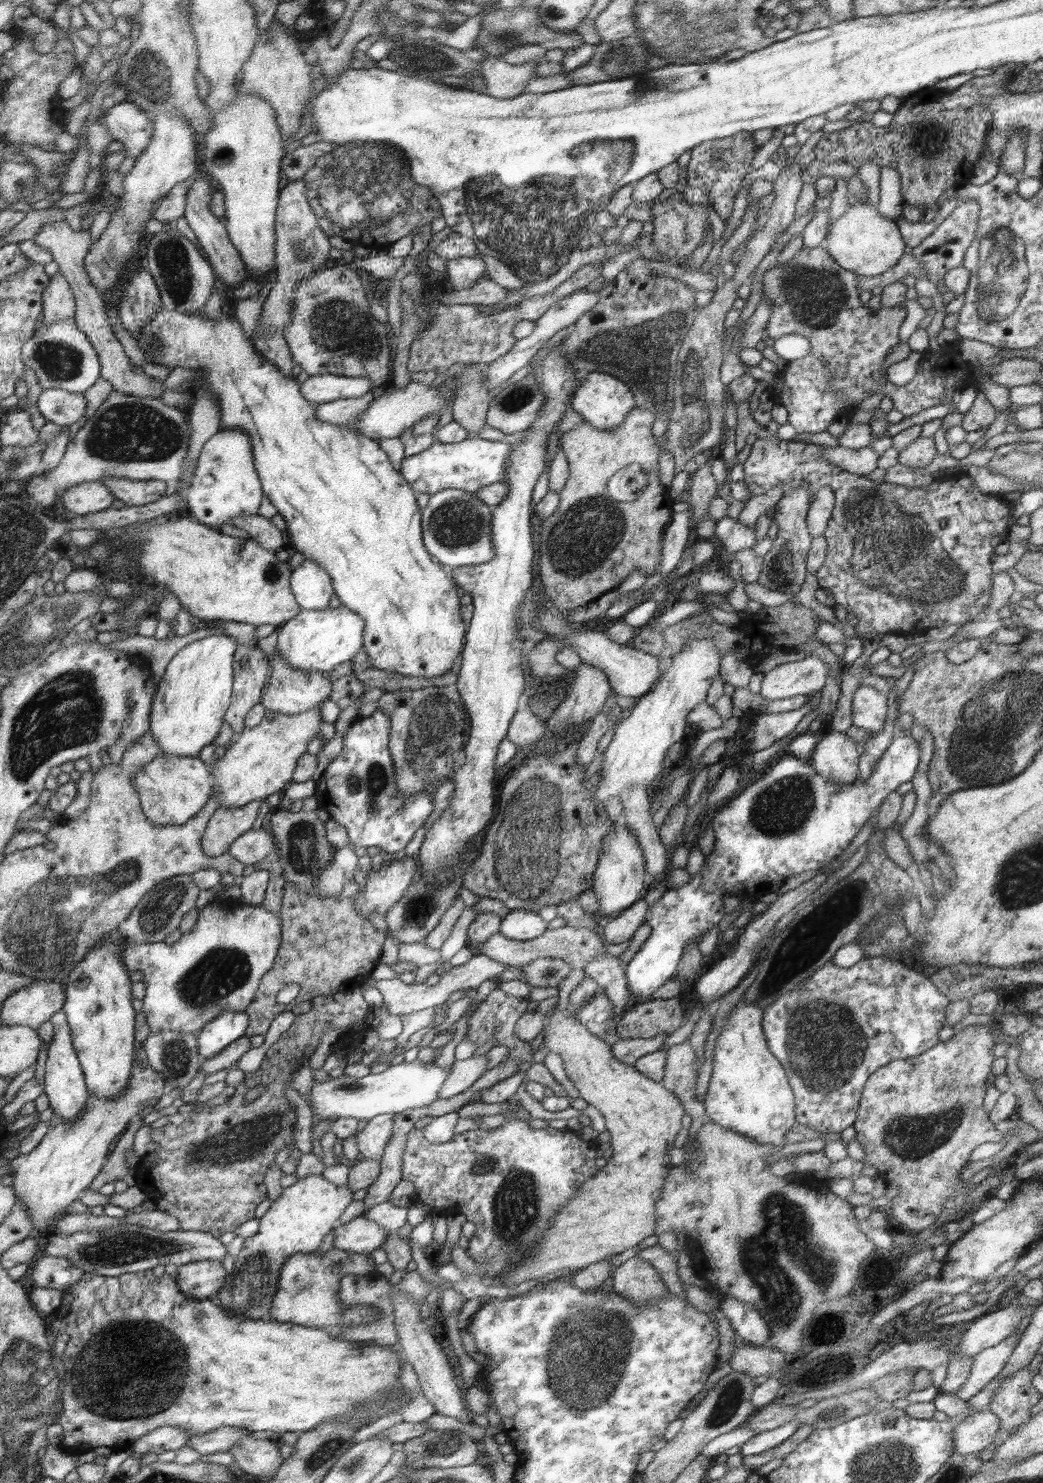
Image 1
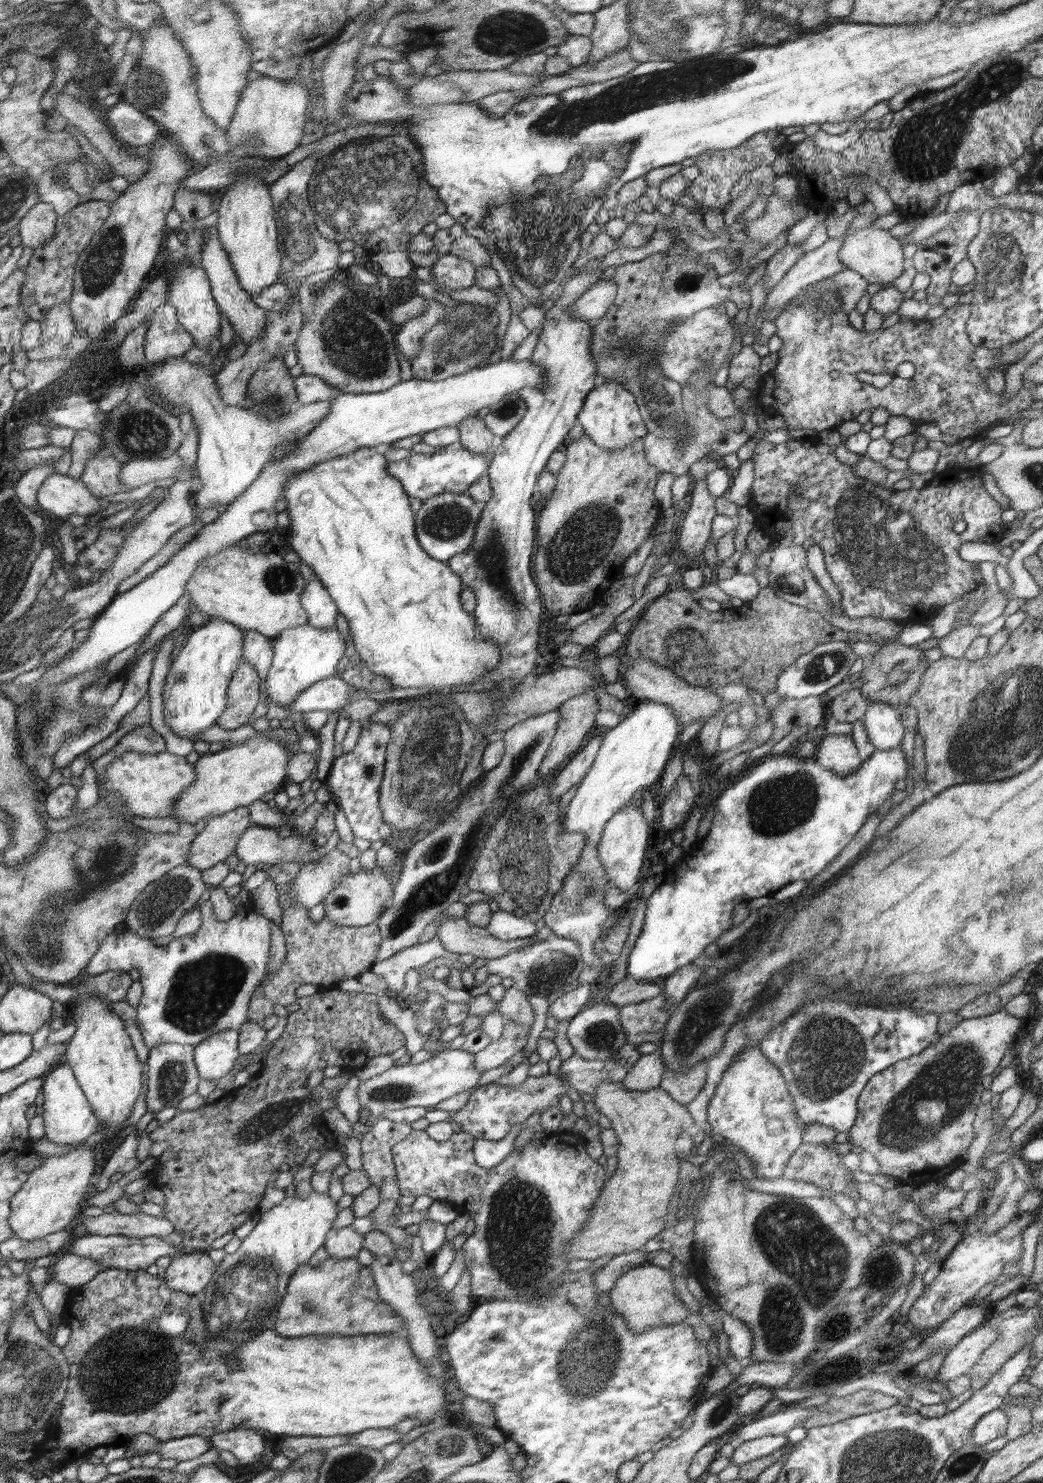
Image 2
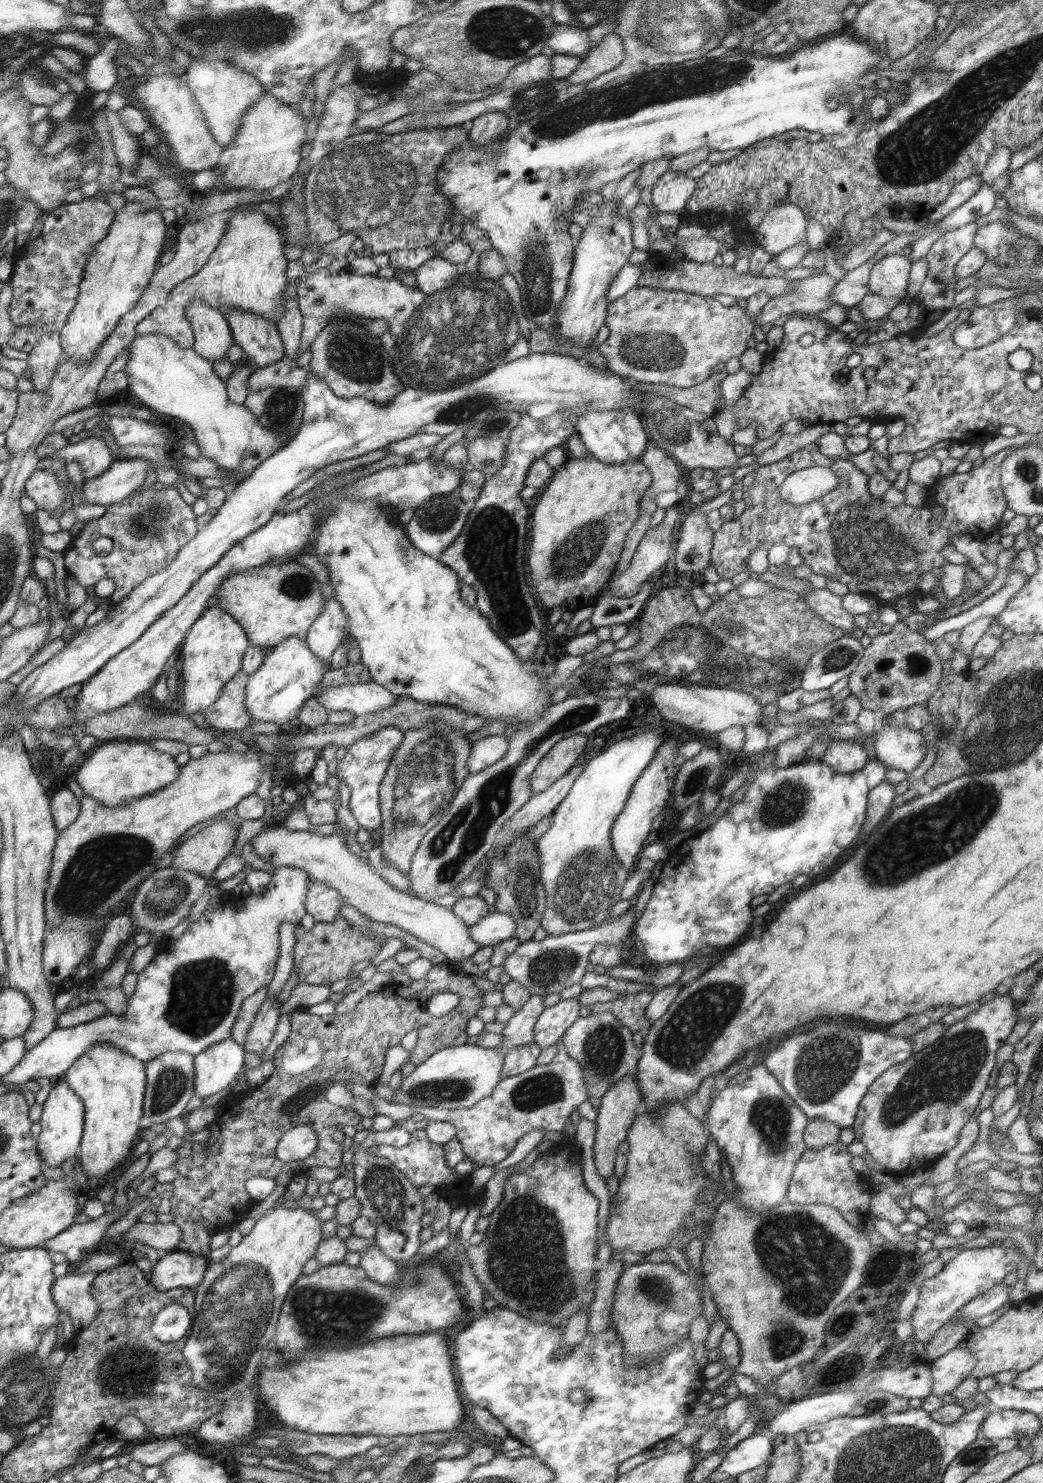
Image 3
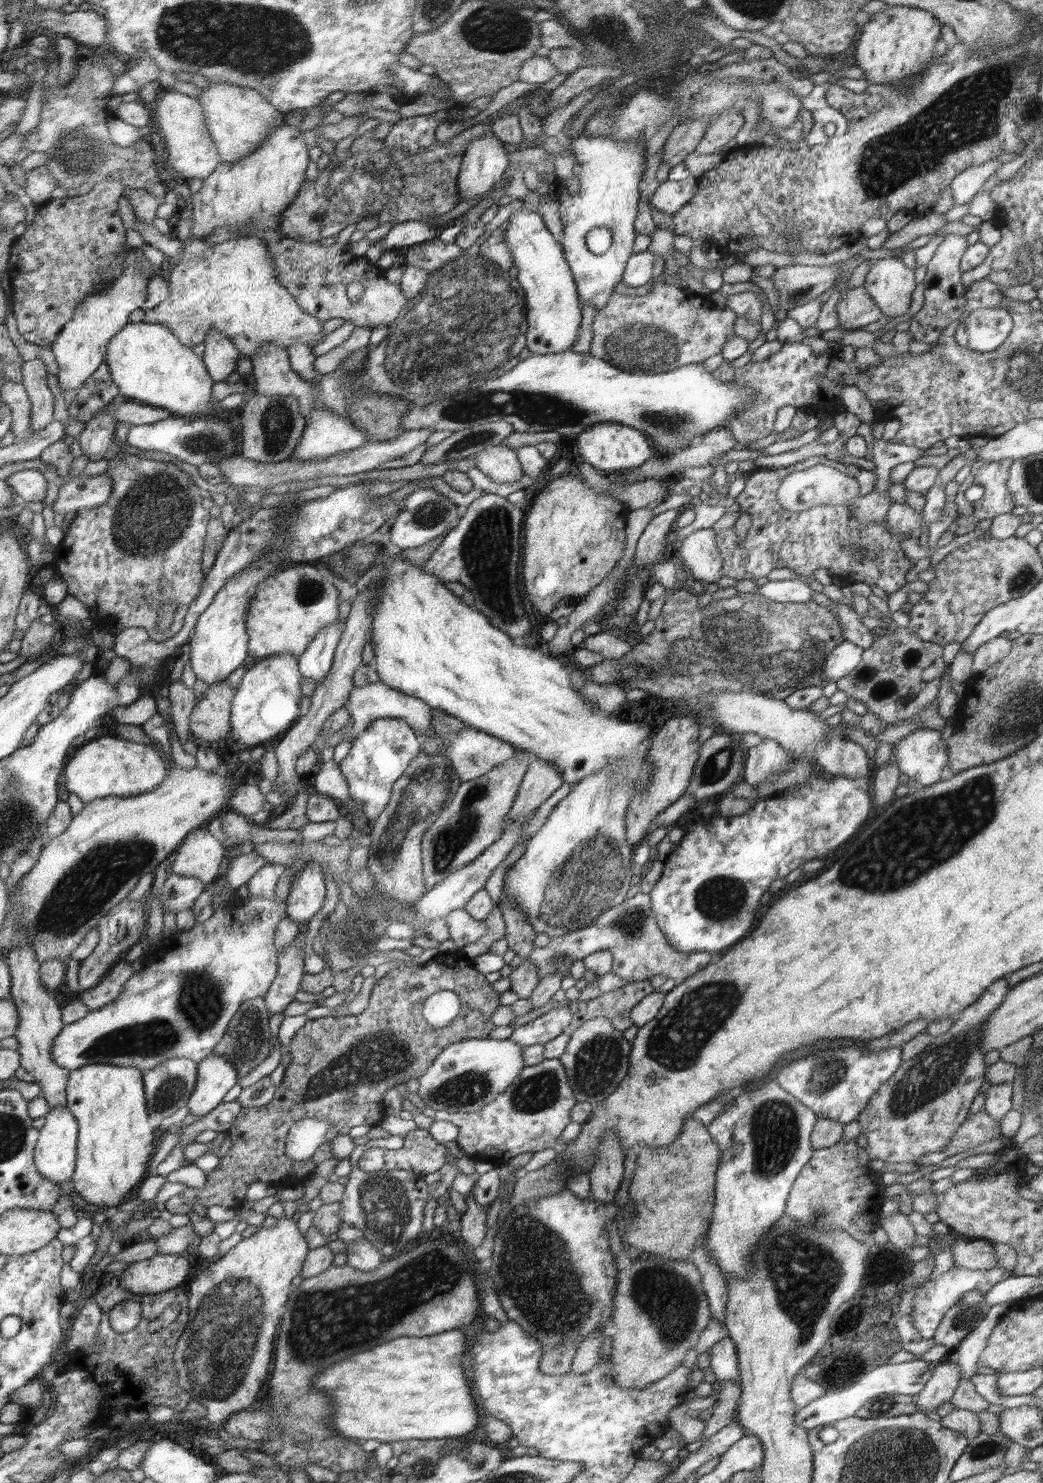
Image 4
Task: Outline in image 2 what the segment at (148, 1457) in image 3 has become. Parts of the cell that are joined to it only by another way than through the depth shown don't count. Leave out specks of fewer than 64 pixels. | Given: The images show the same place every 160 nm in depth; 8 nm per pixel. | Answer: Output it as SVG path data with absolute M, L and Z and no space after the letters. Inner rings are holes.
M186 1436L185 1438L174 1438L160 1444L157 1454L166 1460L182 1461L192 1460L202 1456L212 1448L209 1438L200 1436Z

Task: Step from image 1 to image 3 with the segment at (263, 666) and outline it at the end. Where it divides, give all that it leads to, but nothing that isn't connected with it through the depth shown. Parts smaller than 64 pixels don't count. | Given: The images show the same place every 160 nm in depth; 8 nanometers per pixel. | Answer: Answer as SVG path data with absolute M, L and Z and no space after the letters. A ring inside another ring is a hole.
M240 670L222 687L217 702L204 711L207 726L227 732L242 730L250 725L252 717L245 705L245 686L248 682L249 674Z

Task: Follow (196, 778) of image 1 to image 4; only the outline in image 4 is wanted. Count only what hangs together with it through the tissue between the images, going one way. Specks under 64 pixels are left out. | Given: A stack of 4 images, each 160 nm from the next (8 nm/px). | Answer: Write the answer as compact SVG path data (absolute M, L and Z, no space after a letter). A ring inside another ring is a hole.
M116 736L81 742L63 772L65 794L74 792L83 803L112 796L132 797L152 792L169 775L168 760L154 745L138 744Z

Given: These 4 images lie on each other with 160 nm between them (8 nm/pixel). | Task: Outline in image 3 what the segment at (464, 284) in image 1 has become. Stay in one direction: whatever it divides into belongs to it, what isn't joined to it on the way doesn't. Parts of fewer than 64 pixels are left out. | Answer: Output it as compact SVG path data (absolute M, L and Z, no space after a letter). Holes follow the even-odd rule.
M438 253L430 258L428 262L425 262L420 266L419 269L413 271L414 276L416 276L416 286L426 295L431 295L435 293L437 290L442 290L443 288L448 288L452 283L457 281L457 278L462 275L458 274L458 267L456 264L452 264L447 260L444 260L442 257L438 255Z

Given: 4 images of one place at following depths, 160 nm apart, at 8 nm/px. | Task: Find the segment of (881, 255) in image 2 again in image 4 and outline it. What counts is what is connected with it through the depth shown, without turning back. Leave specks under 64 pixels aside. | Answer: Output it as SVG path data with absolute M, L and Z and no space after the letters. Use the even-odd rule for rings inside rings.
M902 258L872 261L862 286L877 304L883 316L902 316L910 310L916 286L914 268L906 267Z

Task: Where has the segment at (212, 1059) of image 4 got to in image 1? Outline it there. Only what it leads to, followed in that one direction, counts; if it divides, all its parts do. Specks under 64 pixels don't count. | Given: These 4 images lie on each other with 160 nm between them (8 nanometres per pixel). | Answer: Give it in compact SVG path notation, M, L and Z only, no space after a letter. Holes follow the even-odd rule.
M246 1010L225 1012L196 1033L200 1046L198 1053L202 1054L203 1060L212 1059L245 1035L249 1026L249 1016L245 1012Z

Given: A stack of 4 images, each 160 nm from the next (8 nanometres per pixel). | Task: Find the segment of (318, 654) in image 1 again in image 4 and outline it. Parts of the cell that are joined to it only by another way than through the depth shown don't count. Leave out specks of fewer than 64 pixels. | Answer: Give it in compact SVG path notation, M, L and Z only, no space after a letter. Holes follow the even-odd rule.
M279 654L278 656L272 656L265 659L260 660L252 660L248 670L244 673L240 684L237 686L237 694L234 695L233 704L232 704L232 724L233 727L230 729L230 737L227 737L228 745L233 746L234 748L239 748L241 744L244 746L256 746L256 744L260 744L260 742L264 742L264 740L273 740L275 741L284 732L288 731L290 727L292 727L297 720L300 718L300 709L299 709L299 700L303 697L300 689L300 680L302 680L300 665L297 663L298 658L292 656L291 654Z

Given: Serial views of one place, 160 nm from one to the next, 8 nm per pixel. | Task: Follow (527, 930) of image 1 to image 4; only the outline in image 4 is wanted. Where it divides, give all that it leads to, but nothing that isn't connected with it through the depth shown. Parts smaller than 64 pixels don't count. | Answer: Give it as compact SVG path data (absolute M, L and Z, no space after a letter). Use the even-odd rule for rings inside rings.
M466 910L453 911L446 917L450 939L461 949L488 934L486 922L472 918Z

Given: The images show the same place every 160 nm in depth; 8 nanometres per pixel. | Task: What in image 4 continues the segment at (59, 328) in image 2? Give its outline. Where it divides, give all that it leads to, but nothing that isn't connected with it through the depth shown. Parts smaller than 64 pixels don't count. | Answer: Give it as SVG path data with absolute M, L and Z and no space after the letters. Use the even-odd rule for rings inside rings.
M38 358L22 362L21 373L24 389L32 400L30 431L36 433L53 421L54 395L46 382L46 376L50 374Z

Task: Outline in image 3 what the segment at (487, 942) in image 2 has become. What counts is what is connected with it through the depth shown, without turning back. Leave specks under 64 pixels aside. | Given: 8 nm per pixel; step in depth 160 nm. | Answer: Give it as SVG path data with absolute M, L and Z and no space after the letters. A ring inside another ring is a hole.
M284 826L262 829L251 839L255 853L274 867L291 866L304 869L316 879L336 889L345 903L354 906L370 921L390 924L410 932L420 941L444 953L452 964L462 964L482 948L470 939L468 925L456 917L450 906L423 901L410 893L396 890L377 870L360 856L352 853L341 835L324 832L291 831Z

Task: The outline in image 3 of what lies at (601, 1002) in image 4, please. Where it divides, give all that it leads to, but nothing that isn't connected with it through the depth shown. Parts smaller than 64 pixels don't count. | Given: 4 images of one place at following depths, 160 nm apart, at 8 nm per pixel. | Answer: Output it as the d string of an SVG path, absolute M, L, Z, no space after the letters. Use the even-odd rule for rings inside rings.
M638 992L614 998L608 1002L597 1002L581 1006L580 1016L592 1016L602 1012L611 1012L624 1026L633 1033L646 1032L653 1023L645 1014L648 1003L653 998L652 992Z

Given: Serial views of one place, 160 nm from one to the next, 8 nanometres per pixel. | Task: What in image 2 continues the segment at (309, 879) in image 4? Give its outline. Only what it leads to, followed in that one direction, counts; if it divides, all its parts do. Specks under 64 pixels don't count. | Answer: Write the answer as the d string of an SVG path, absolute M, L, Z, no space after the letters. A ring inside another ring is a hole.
M375 867L372 871L362 870L359 873L348 873L339 878L337 885L323 900L325 918L336 925L364 927L376 923L376 920L384 913L384 904L393 895L393 886L387 874Z

